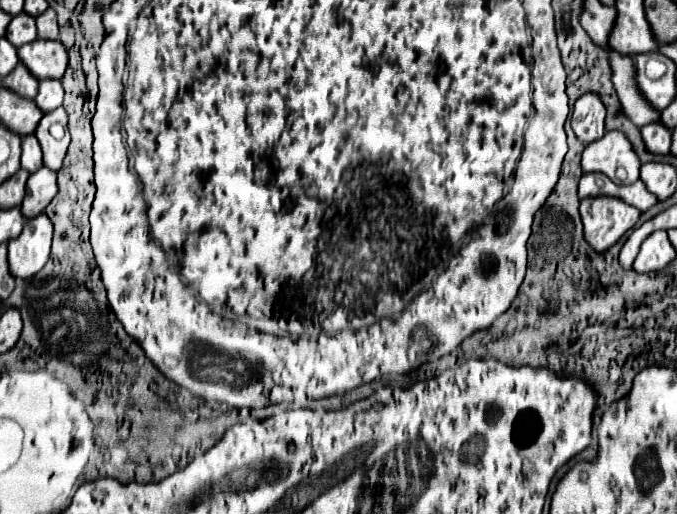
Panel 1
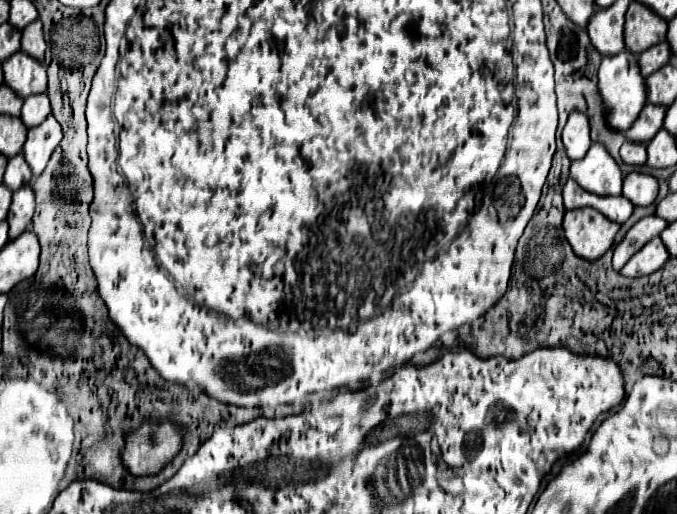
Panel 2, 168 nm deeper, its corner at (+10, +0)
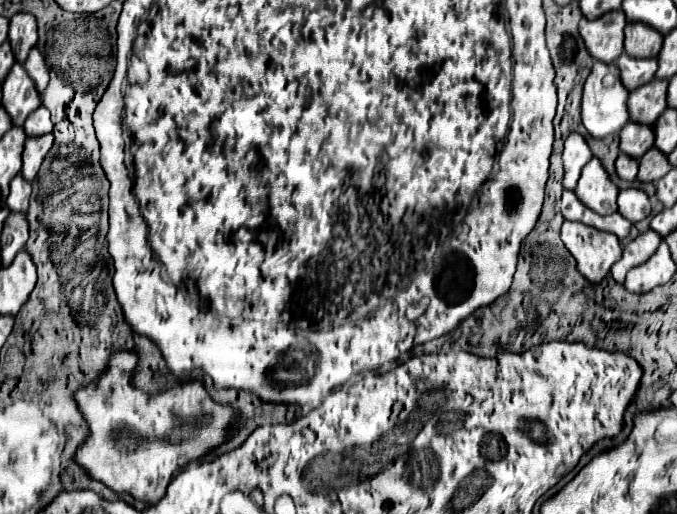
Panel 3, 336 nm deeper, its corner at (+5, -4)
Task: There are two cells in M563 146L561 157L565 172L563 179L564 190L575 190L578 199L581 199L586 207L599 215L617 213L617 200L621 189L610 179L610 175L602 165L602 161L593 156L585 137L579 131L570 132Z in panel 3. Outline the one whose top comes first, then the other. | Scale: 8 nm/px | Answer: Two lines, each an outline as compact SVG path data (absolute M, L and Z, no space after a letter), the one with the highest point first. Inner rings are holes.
M579 131L570 132L563 146L564 190L575 190L582 168L592 159L593 153Z
M592 156L592 159L582 168L580 179L575 187L578 199L599 215L618 212L617 200L620 190L610 179L602 161L596 156Z

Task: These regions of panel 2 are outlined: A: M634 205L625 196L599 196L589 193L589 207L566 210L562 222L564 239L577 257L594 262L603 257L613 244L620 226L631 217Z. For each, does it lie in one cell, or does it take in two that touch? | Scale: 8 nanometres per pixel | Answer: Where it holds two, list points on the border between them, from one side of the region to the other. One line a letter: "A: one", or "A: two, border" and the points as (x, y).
A: two, border (589, 207), (599, 210), (619, 226)

